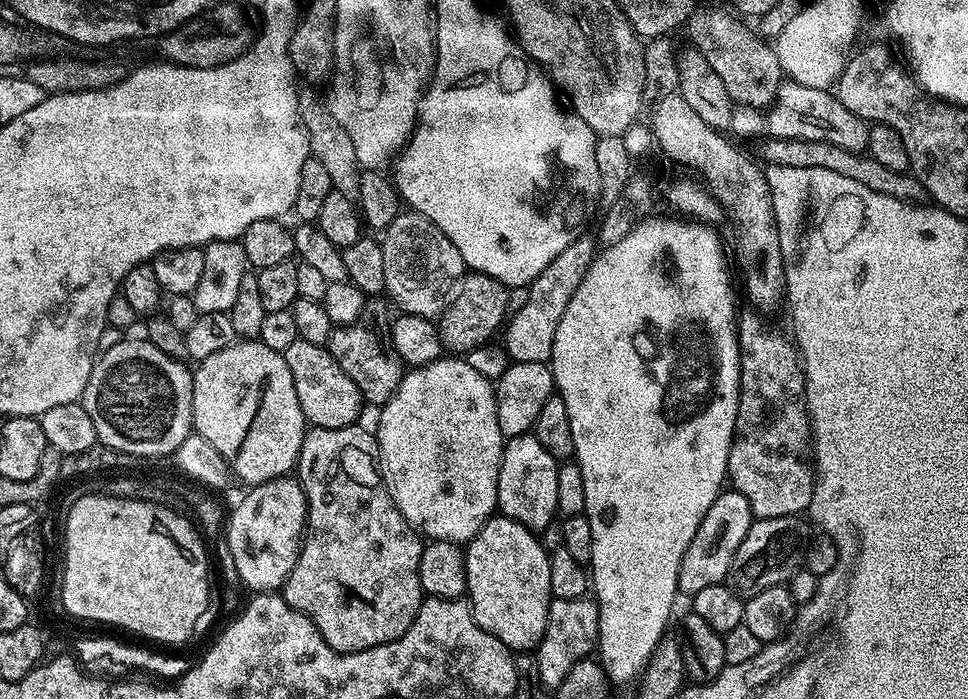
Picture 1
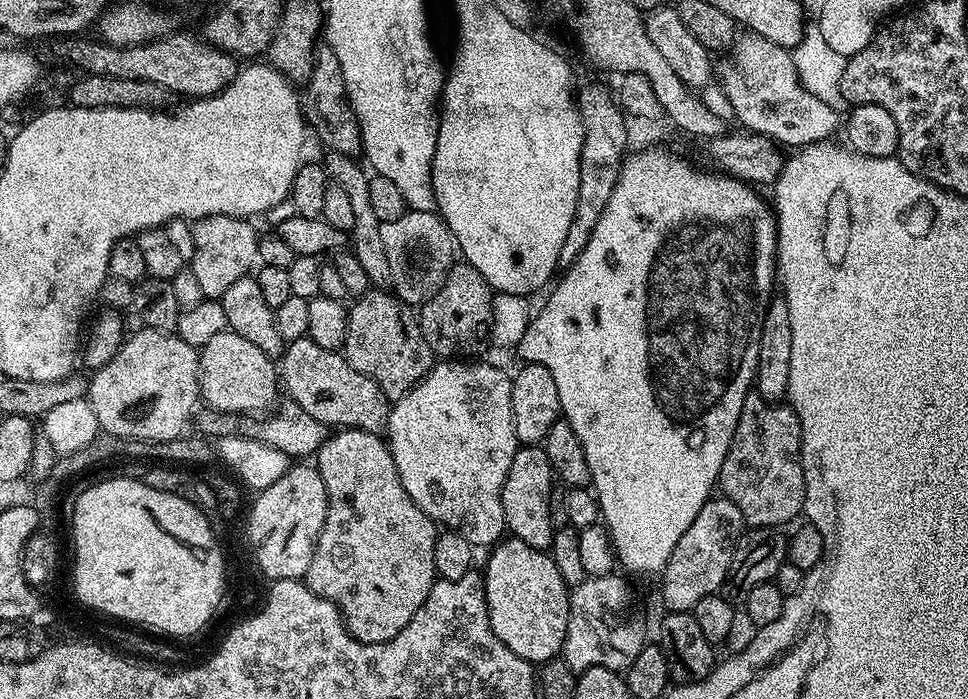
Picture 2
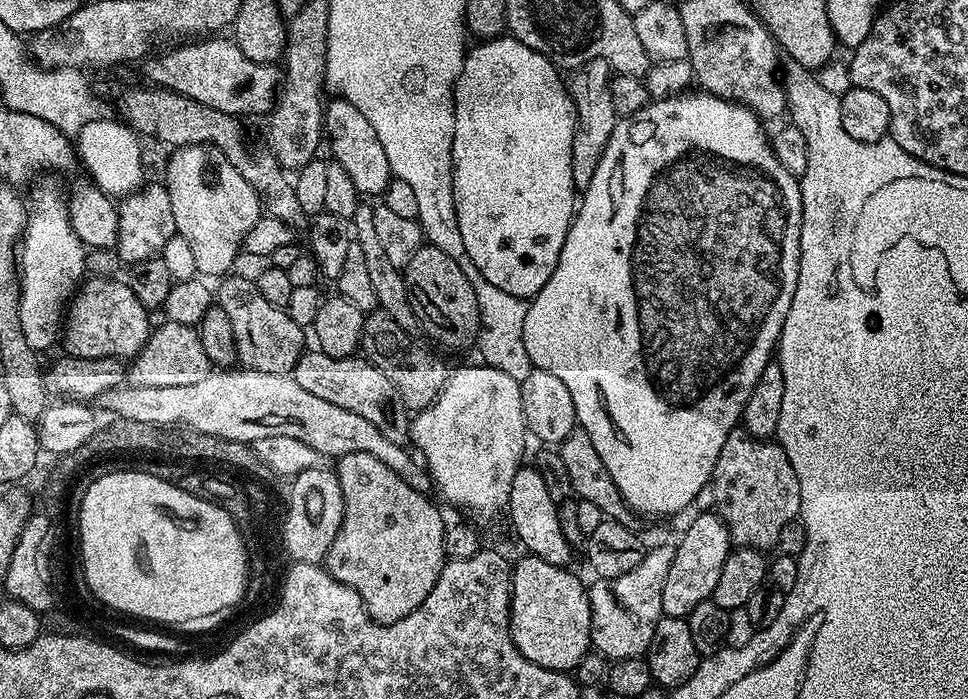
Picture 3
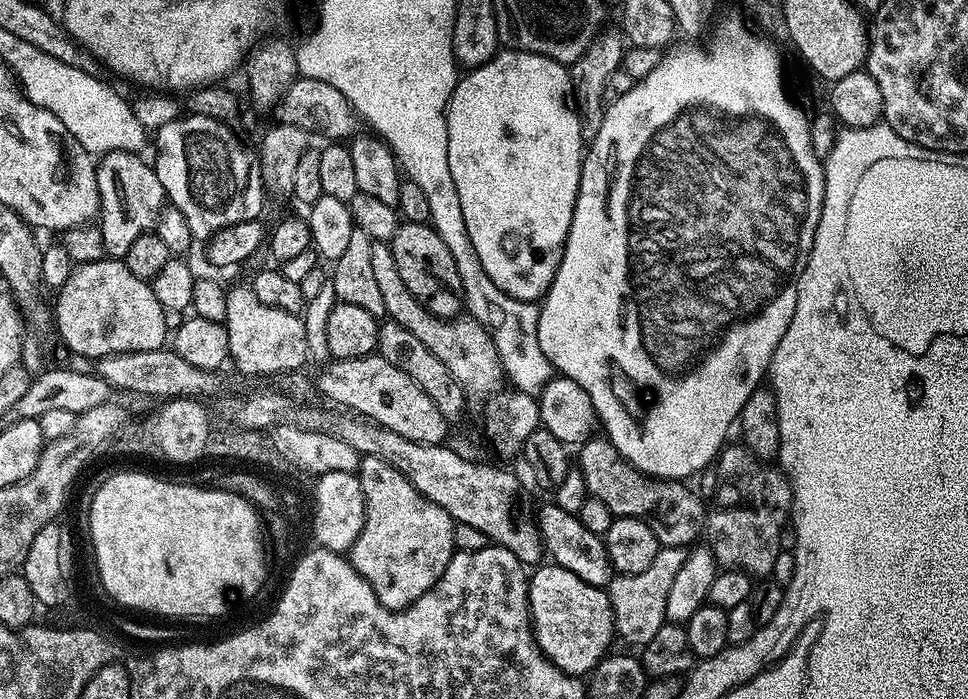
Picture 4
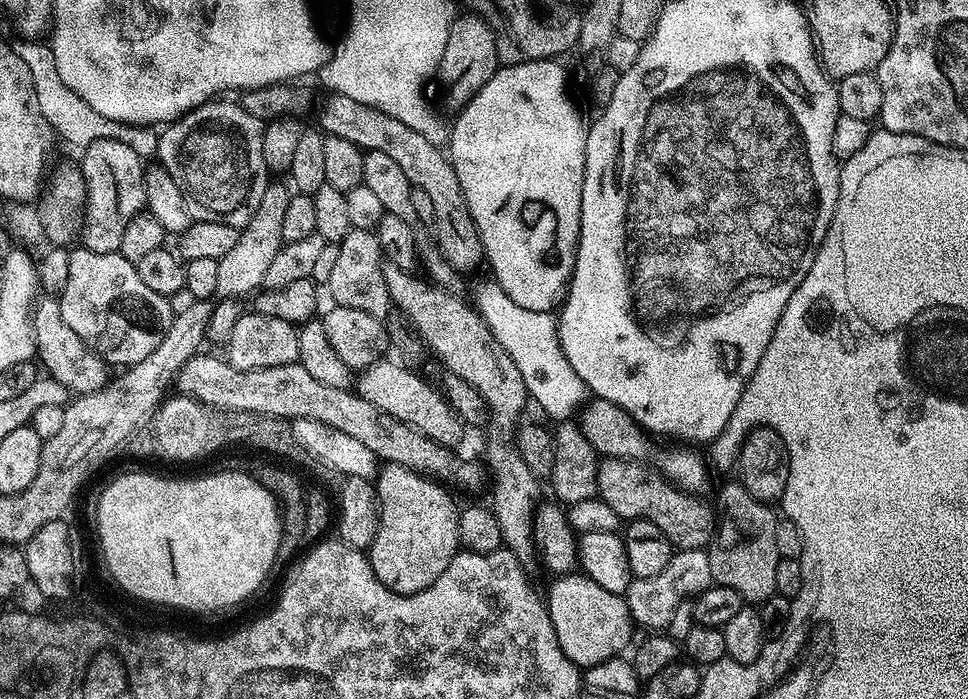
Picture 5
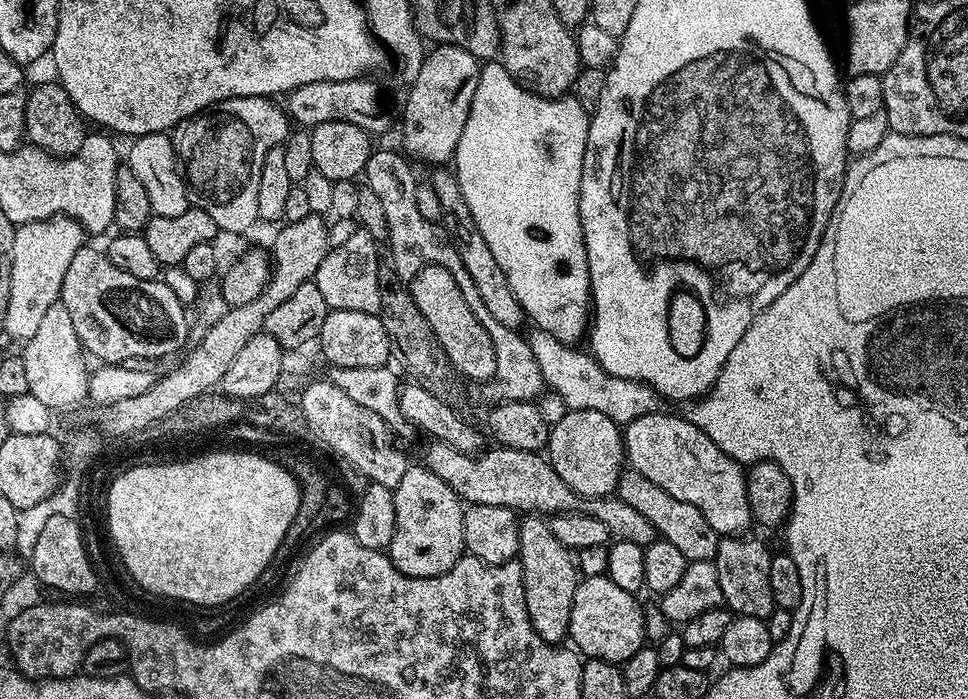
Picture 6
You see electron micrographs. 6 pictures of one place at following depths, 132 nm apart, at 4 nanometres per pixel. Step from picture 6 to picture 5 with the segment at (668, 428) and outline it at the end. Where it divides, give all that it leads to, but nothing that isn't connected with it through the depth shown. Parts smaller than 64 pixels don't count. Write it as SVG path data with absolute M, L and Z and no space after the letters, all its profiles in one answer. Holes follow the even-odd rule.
M596 398L579 413L578 423L586 440L592 444L592 449L601 457L622 458L623 460L650 461L651 467L659 472L669 484L675 485L683 492L700 494L708 484L709 465L705 457L695 452L692 446L676 446L680 448L655 448L653 437L641 428L640 423L626 410L614 406L614 402ZM593 403L593 404L592 404ZM592 404L592 405L591 405ZM652 456L652 460L650 459ZM704 459L704 460L703 460ZM705 464L705 465L704 465Z

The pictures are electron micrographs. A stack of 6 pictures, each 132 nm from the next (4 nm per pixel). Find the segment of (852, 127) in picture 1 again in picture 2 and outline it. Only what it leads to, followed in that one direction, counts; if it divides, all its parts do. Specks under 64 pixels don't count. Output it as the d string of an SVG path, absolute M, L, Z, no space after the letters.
M745 31L733 40L730 51L721 56L724 57L718 60L718 83L724 88L727 98L730 98L735 119L744 127L741 129L757 137L767 138L769 141L777 140L780 144L792 144L791 146L815 144L835 137L832 135L841 127L841 117L836 110L822 102L821 98L816 98L802 84L789 49L762 38L756 32Z

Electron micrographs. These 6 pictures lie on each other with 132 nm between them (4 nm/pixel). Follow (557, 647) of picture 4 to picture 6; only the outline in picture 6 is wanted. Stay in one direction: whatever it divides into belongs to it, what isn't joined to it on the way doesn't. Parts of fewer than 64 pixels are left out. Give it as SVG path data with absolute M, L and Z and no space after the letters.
M606 574L583 577L574 590L574 606L570 610L568 627L568 635L575 651L593 660L610 660L620 666L637 650L645 647L642 626L644 610L641 601L636 599L633 593L614 586Z

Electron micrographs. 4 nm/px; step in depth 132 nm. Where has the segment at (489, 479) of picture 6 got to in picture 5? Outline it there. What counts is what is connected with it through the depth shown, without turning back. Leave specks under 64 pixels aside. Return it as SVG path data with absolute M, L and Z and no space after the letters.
M199 352L187 360L186 366L177 376L176 386L183 395L216 408L283 416L288 421L298 418L314 418L318 422L326 422L328 426L334 426L334 430L342 430L342 434L350 434L350 438L362 442L362 446L367 446L376 455L377 461L406 466L410 470L420 473L421 476L429 477L437 482L447 482L449 485L457 484L460 488L480 488L484 484L486 468L483 463L475 464L472 460L459 460L453 449L426 438L426 434L414 430L414 426L410 426L406 422L398 422L398 418L378 410L378 406L374 406L374 402L366 402L366 398L362 398L359 392L338 386L326 386L323 382L318 382L299 362L286 366L270 366L266 370L240 371L221 357L218 359L206 352Z

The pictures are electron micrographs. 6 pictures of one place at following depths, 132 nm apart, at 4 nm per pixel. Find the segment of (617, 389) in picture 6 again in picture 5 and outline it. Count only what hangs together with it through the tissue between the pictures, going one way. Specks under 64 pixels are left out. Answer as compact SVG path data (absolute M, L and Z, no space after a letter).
M495 282L484 284L477 290L474 307L490 334L494 334L502 350L506 350L514 366L518 366L518 374L522 374L522 382L526 382L529 397L538 400L547 419L552 422L571 421L585 407L590 393L582 378L578 378L574 366L566 362L566 354L560 345L557 317L552 312L526 310L526 306L518 306L518 302L514 302L514 298L510 298L510 294Z

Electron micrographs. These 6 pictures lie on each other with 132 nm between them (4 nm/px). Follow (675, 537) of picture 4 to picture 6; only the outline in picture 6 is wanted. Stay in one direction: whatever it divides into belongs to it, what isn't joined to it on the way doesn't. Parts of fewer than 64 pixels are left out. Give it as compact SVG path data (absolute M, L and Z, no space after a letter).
M626 470L621 474L615 495L619 496L622 502L626 502L626 506L638 510L638 514L648 519L650 526L654 526L657 537L671 542L676 549L682 550L682 554L689 562L693 560L715 561L716 551L722 538L714 530L714 526L706 522L698 506L690 506L690 502L674 498L674 494L666 494L662 486L654 486L650 478L642 478L642 474L631 470Z

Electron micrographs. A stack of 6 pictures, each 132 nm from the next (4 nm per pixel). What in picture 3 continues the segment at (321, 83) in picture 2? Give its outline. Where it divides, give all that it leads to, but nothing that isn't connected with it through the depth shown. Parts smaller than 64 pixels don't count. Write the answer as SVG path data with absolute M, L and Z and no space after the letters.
M332 99L336 100L330 102L328 100L323 105L323 139L326 141L326 148L328 146L329 150L332 151L331 159L338 166L342 166L342 170L346 170L346 174L350 174L350 178L357 190L360 191L361 197L383 197L386 186L394 177L390 170L390 161L386 158L386 150L382 150L382 142L378 142L378 134L374 131L374 126L370 126L370 122L366 122L366 118L362 118L362 114L349 100Z

